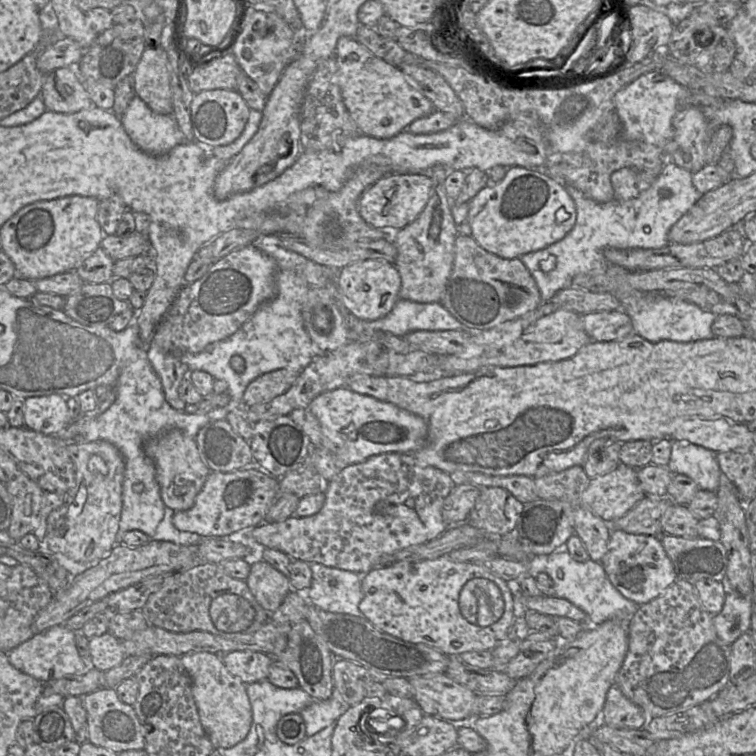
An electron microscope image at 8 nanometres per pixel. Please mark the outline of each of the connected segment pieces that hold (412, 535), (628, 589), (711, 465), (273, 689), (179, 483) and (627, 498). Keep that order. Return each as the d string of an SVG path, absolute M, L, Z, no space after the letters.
M383 453L347 465L325 484L325 502L318 513L305 517L295 515L284 521L263 522L253 528L244 528L247 542L260 548L280 550L293 560L318 562L364 575L377 566L381 557L438 538L449 527L442 516L442 507L458 480L435 467L407 464L402 460L404 454Z
M612 529L607 551L600 563L613 586L639 606L660 596L678 579L673 563L658 536Z
M673 440L667 468L673 474L689 476L700 489L716 492L722 472L716 454L688 441Z
M267 680L246 683L245 689L249 702L251 700L252 724L256 721L261 726L262 731L268 729L271 732L271 739L275 742L278 740L276 724L280 718L287 714L299 714L315 701L300 687L279 688Z
M171 429L149 439L144 444L144 452L155 465L164 505L175 512L190 509L210 474L209 468L200 457L195 440L178 429Z
M620 462L612 471L589 480L582 494L582 503L610 525L630 511L645 495L637 469Z

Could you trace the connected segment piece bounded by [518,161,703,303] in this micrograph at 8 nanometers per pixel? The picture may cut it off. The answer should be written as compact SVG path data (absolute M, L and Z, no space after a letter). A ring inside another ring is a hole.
M667 161L653 184L637 197L629 200L616 200L600 203L572 185L565 185L576 207L576 221L573 228L561 240L537 251L518 257L536 282L543 302L549 301L558 291L571 287L572 279L579 274L602 275L610 267L616 266L608 262L603 254L605 248L617 249L660 249L669 243L668 233L672 226L702 197L692 182L693 173L679 167L673 161ZM549 256L555 257L554 268L545 272L540 262Z

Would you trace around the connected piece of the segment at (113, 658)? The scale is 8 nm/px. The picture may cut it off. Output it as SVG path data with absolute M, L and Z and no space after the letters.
M110 633L89 638L90 665L106 672L118 666L126 657L121 640Z

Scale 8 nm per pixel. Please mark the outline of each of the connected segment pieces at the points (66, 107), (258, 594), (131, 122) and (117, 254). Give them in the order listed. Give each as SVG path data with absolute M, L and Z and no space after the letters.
M63 67L45 75L40 97L47 111L75 113L95 107L74 68Z
M265 560L253 562L244 581L256 601L269 612L276 611L292 590L288 577Z
M137 95L120 120L133 143L150 155L165 155L185 142L184 134L173 115L155 113Z
M134 231L128 237L104 235L100 248L102 248L114 261L139 256L148 252L150 242L146 236Z

